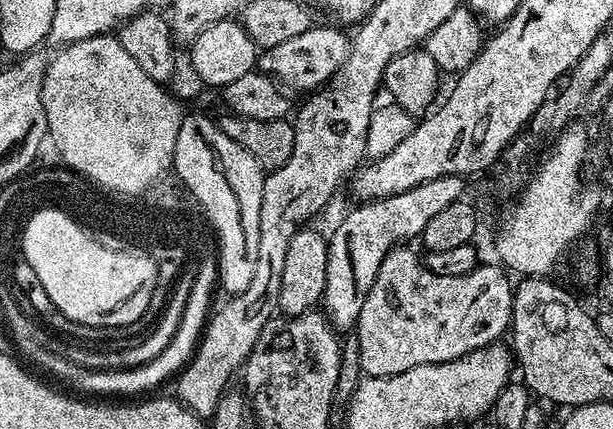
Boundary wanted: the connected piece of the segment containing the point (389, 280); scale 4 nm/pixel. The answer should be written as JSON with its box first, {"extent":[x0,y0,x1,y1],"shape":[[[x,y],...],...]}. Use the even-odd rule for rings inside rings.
{"extent":[355,247,515,377],"shape":[[[395,247],[389,252],[387,259],[383,259],[383,267],[379,267],[379,275],[375,275],[375,283],[371,283],[371,291],[367,291],[367,299],[363,299],[363,311],[359,311],[355,336],[359,343],[361,372],[365,377],[390,377],[391,375],[399,375],[403,371],[411,371],[411,367],[454,361],[467,356],[471,351],[485,349],[489,345],[500,342],[504,338],[501,336],[504,333],[506,336],[507,330],[510,328],[513,319],[515,285],[512,280],[509,282],[510,274],[500,264],[485,265],[485,263],[481,263],[467,275],[435,275],[435,271],[426,267],[422,254],[420,252],[417,254],[415,250],[409,248],[413,247]]]}

